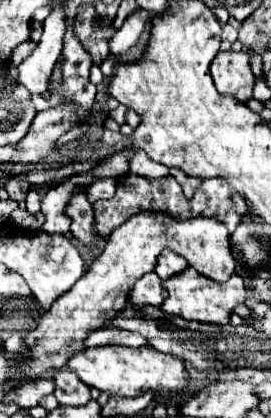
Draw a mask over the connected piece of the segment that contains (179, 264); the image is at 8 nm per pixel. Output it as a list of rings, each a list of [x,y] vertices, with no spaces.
[[[163,250],[163,252],[159,254],[159,258],[157,258],[155,272],[157,272],[157,276],[159,276],[161,280],[167,280],[167,278],[171,278],[173,274],[179,274],[179,272],[185,270],[185,268],[187,268],[185,258],[177,256],[177,254],[171,252],[171,250]]]

